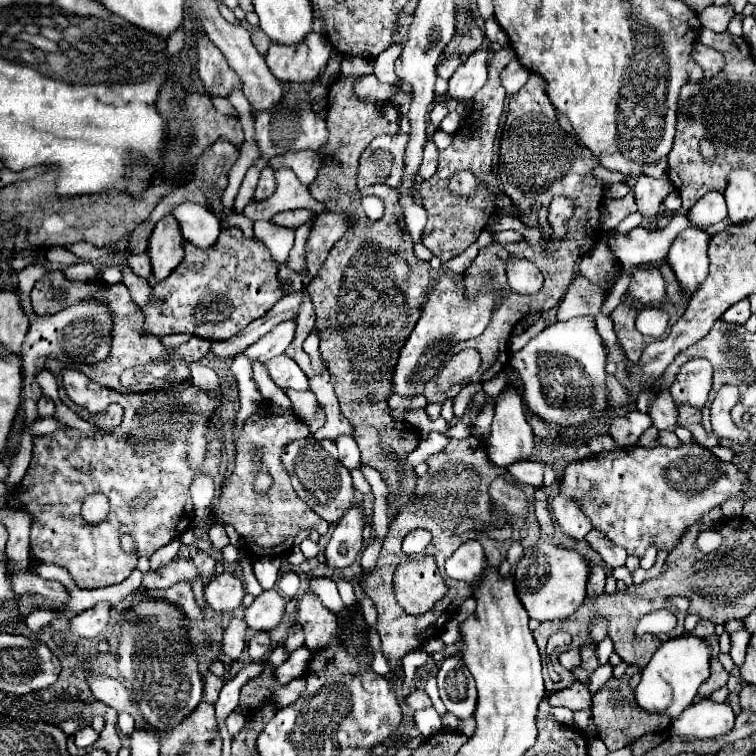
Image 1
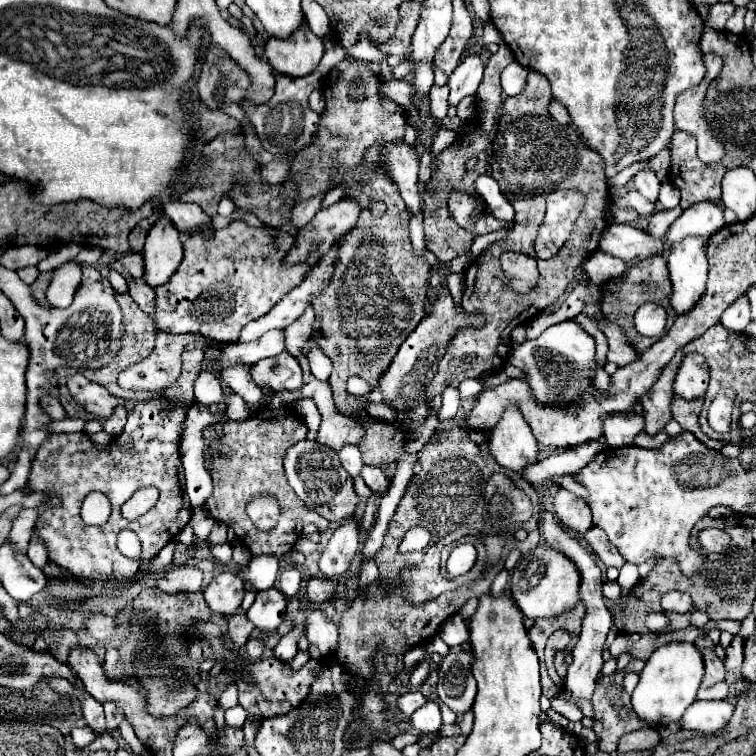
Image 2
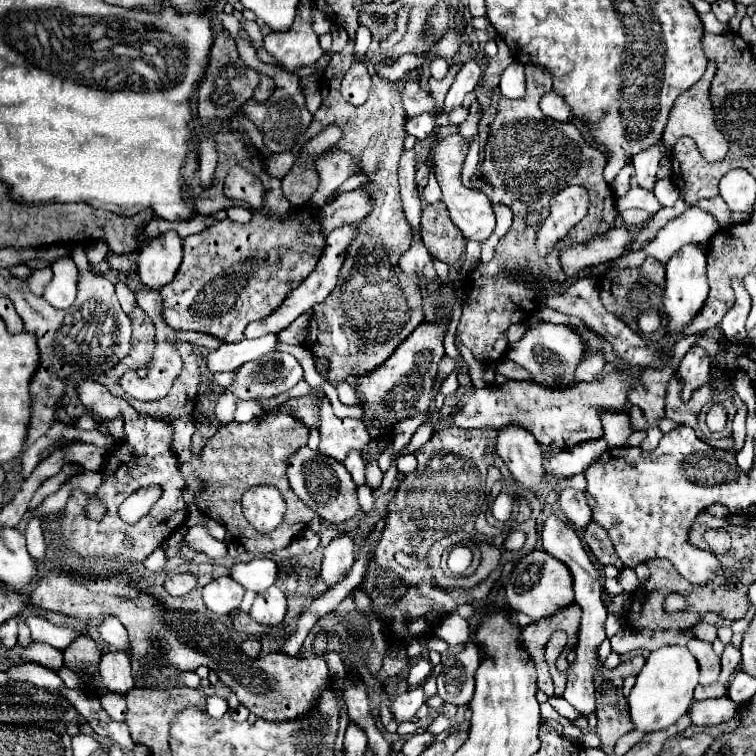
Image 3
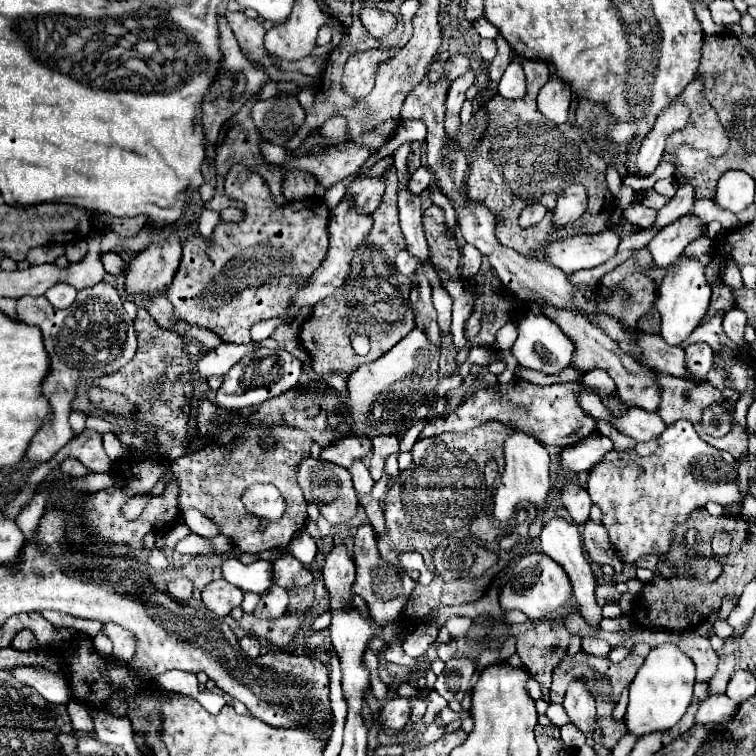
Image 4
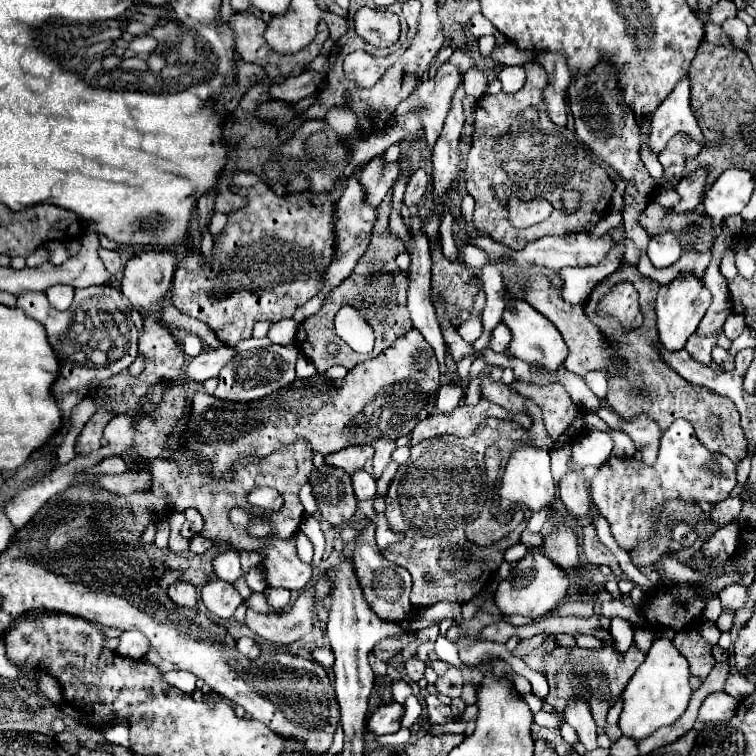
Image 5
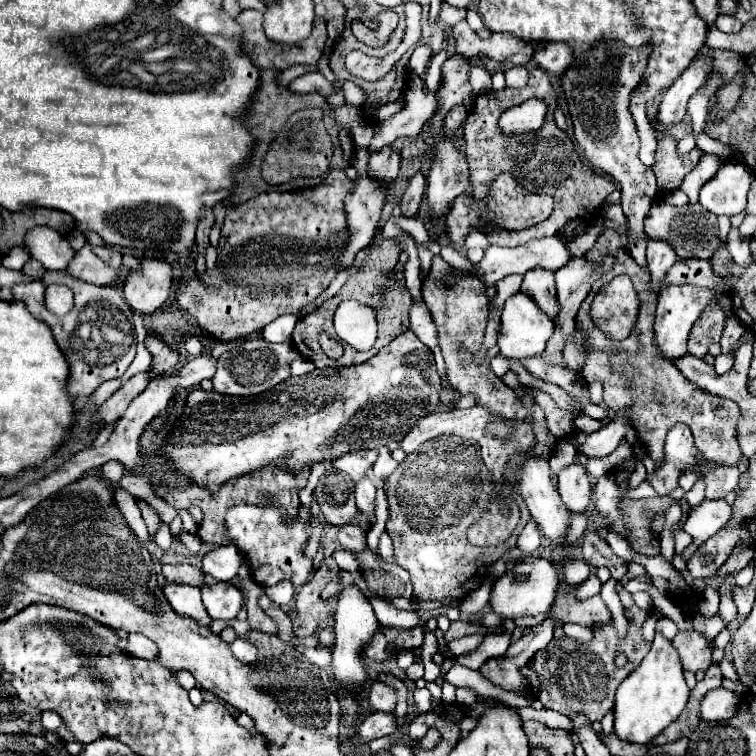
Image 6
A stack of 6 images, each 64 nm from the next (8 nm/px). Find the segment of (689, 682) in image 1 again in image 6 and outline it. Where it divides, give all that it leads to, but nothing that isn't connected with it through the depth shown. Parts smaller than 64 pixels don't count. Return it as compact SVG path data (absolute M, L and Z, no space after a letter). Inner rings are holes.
M656 632L652 650L642 660L642 664L630 672L616 690L614 700L614 734L620 740L634 744L650 744L666 726L670 726L688 702L690 688L686 686L680 658L660 632Z

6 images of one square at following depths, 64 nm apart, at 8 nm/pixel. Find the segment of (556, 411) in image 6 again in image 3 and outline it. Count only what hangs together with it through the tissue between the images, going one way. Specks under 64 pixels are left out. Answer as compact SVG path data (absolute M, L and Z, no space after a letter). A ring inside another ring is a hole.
M608 374L602 382L574 382L568 388L548 388L536 382L508 380L502 386L488 386L474 390L464 400L464 406L452 416L452 426L472 428L502 428L504 424L518 424L532 432L532 436L546 448L572 448L584 440L594 440L596 432L602 430L600 416L596 410L618 410L626 400L626 374Z

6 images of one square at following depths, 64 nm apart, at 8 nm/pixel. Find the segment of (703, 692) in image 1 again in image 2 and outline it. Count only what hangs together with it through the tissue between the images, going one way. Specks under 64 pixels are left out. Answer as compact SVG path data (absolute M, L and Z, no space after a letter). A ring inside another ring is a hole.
M702 648L700 650L702 654L702 660L704 660L704 678L702 678L702 686L708 688L720 680L724 680L724 666L722 666L722 660L714 654L714 650L708 650L708 648Z

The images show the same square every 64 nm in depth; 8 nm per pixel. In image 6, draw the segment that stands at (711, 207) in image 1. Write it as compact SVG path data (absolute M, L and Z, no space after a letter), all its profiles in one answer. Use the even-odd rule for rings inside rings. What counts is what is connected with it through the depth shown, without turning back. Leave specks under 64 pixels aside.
M648 240L648 272L650 272L650 290L660 294L664 288L664 276L670 270L670 266L676 262L676 254L670 244L664 244L660 240Z

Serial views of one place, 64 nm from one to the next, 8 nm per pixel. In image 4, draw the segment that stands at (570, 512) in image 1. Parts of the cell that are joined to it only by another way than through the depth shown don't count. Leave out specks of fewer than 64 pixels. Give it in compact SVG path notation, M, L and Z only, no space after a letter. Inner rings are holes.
M568 480L562 486L560 496L562 496L562 502L564 502L570 518L574 520L574 524L584 524L590 516L590 506L592 506L588 492L576 480Z

